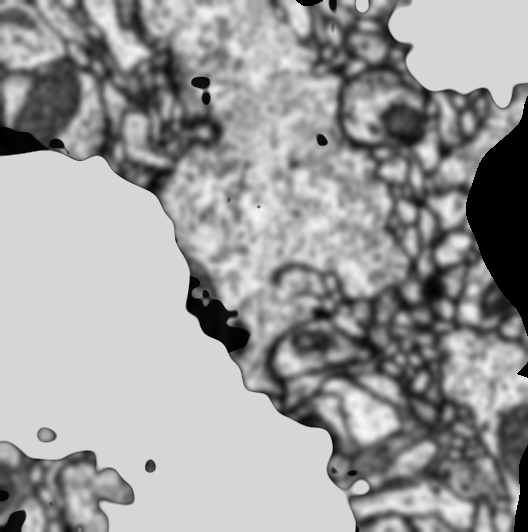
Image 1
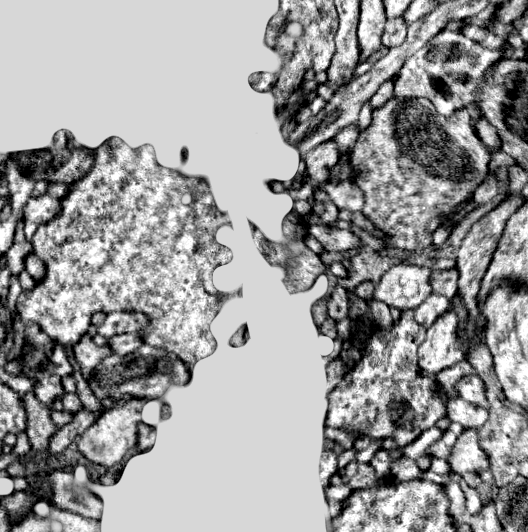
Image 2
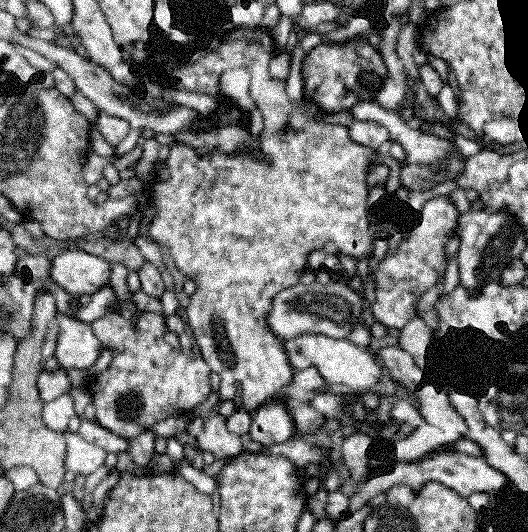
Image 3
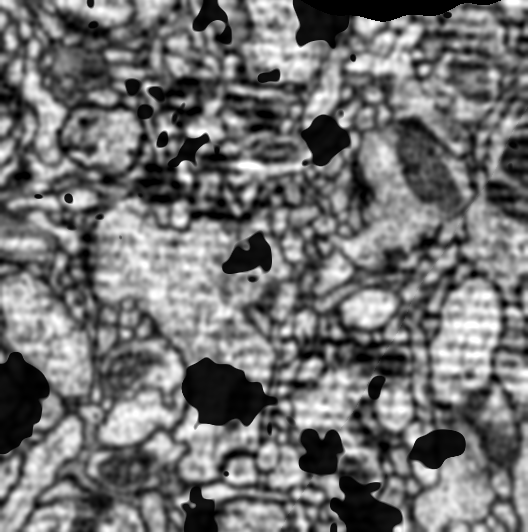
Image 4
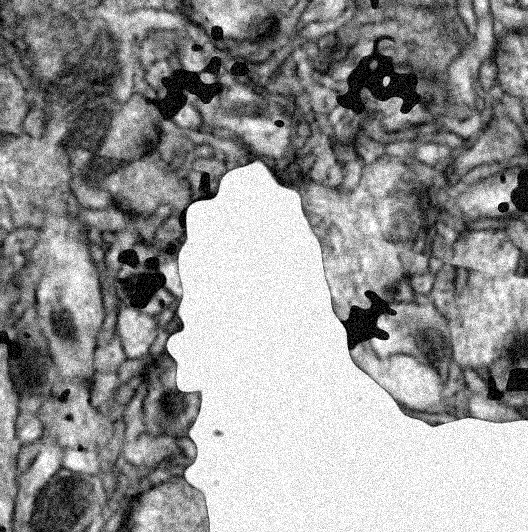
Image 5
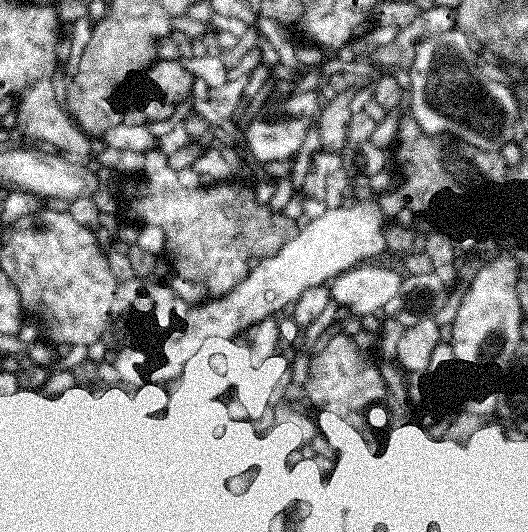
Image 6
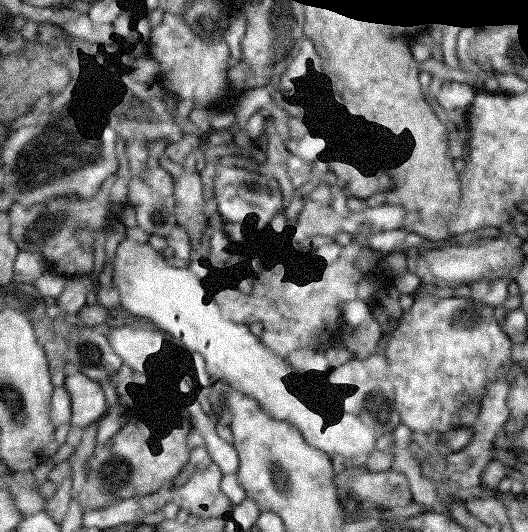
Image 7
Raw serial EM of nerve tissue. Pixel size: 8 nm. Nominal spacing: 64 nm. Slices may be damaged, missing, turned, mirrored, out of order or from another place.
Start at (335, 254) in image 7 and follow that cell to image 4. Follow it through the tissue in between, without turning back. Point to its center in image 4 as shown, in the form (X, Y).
(161, 209)

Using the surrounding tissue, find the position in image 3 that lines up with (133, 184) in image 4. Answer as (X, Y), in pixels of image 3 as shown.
(308, 127)

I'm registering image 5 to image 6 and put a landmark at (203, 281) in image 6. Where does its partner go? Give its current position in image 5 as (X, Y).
(357, 295)

